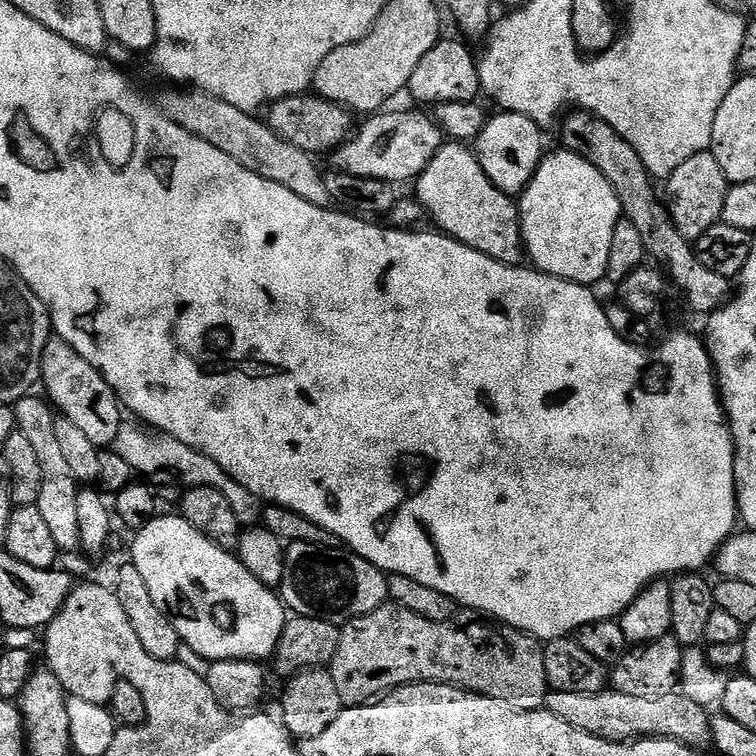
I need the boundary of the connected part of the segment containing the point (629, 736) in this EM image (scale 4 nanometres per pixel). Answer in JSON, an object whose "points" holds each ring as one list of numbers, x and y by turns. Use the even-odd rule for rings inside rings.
{"points":[[552,690,544,698,544,708,554,714,554,718,562,718,562,722,570,722,570,726,603,740,631,742,637,738,666,736,669,740,681,740,693,746,707,745,710,740,709,709,676,690,658,698,634,698,634,694,622,694,615,690,590,694]]}

